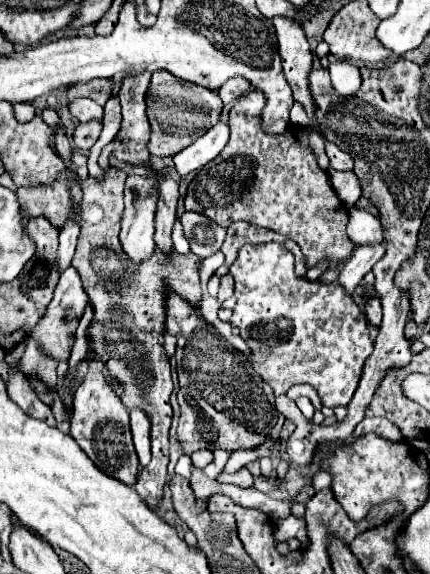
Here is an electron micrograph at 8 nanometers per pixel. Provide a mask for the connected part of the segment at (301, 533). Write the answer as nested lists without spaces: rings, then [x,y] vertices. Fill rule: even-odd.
[[[296,516],[288,518],[274,518],[272,520],[274,528],[274,542],[288,542],[290,538],[297,538],[303,546],[309,542],[307,536],[306,522]]]

